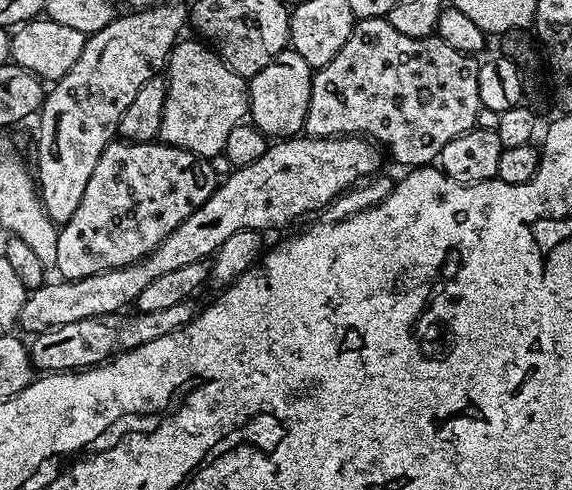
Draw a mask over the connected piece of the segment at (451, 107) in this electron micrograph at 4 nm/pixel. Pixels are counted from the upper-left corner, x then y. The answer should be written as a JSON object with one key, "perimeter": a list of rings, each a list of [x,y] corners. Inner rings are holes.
{"perimeter":[[[386,17],[381,18],[360,18],[355,23],[353,32],[349,40],[345,40],[345,48],[329,60],[329,64],[318,67],[312,77],[312,92],[309,100],[308,114],[305,116],[303,130],[312,138],[337,137],[339,135],[360,135],[365,139],[374,140],[386,153],[391,153],[391,158],[395,162],[400,162],[403,168],[414,168],[434,163],[439,157],[441,148],[449,144],[449,140],[457,140],[465,132],[476,129],[479,112],[481,109],[481,92],[477,92],[477,76],[479,75],[479,62],[470,54],[457,52],[457,48],[449,48],[445,40],[438,36],[429,38],[414,38],[405,36],[389,24]]]}

